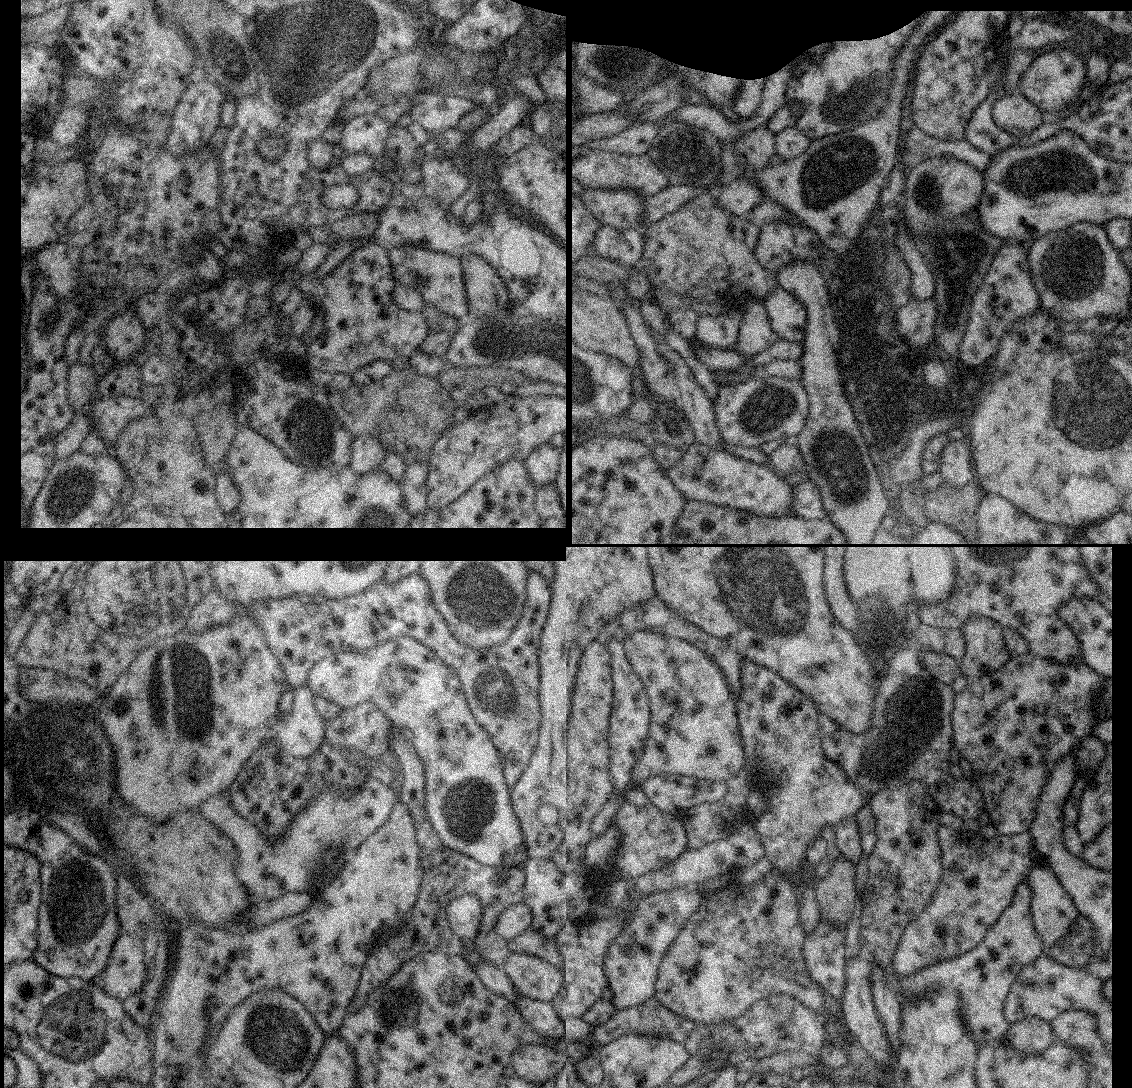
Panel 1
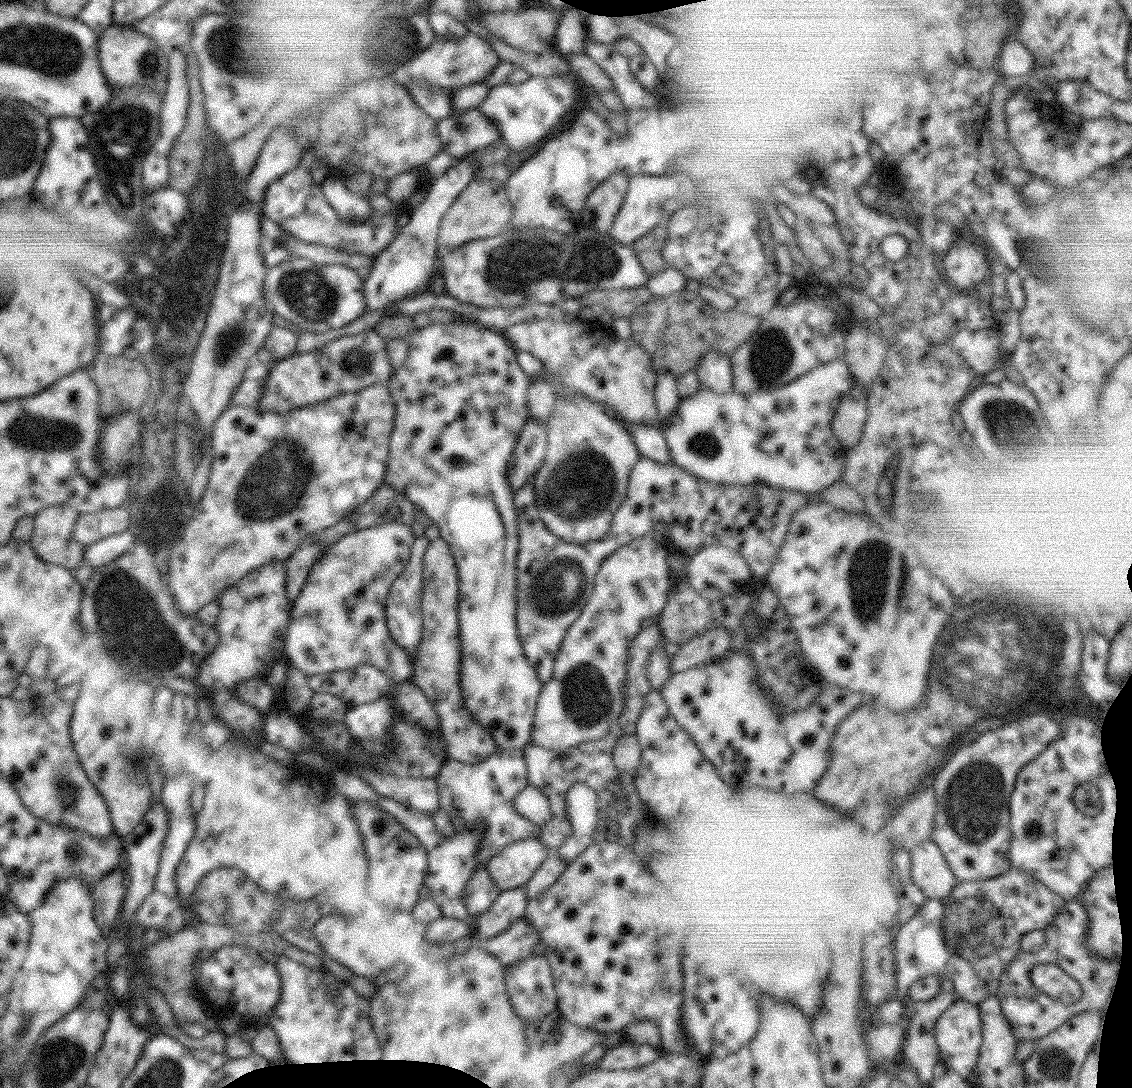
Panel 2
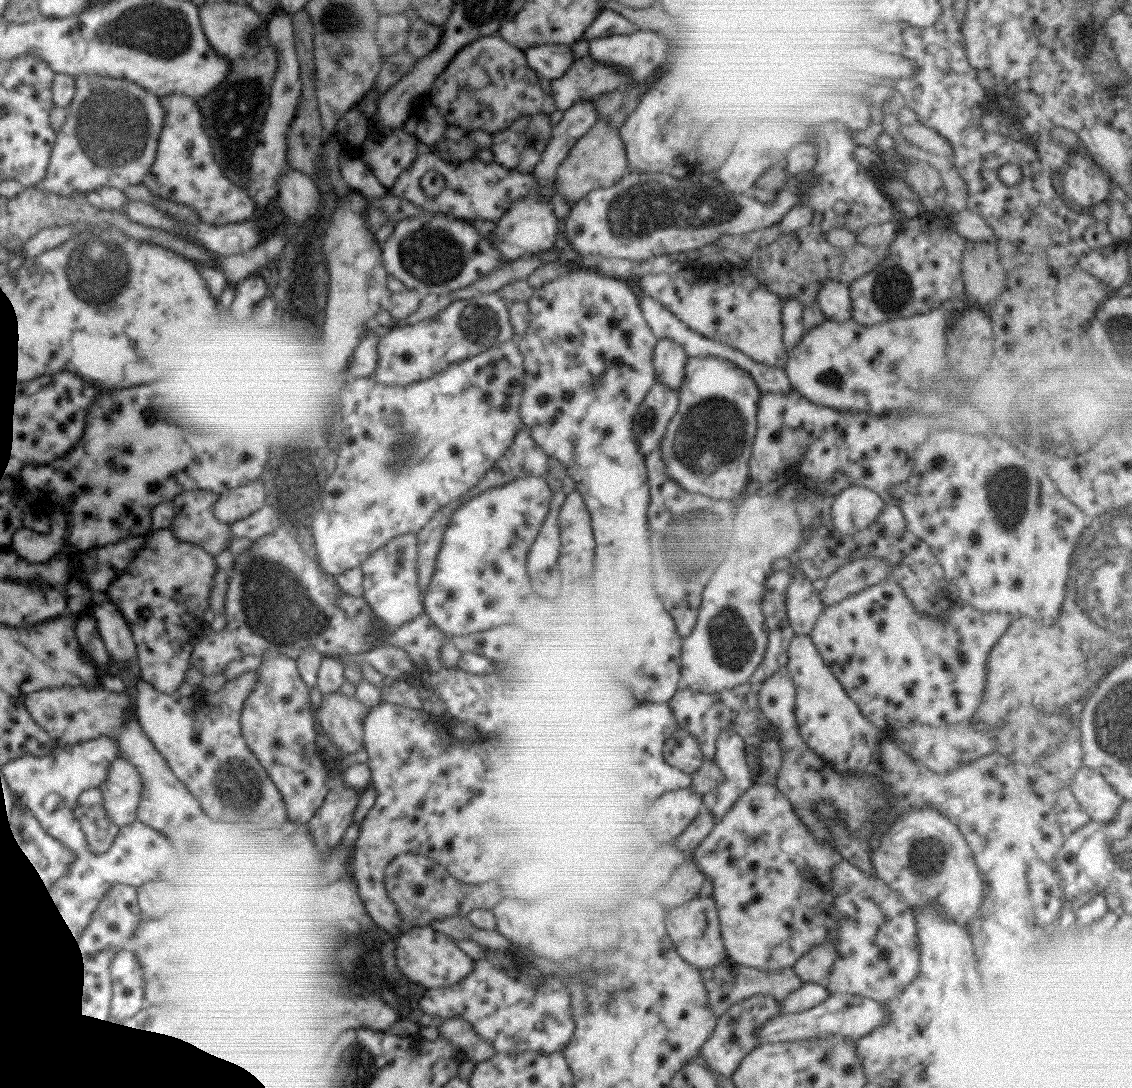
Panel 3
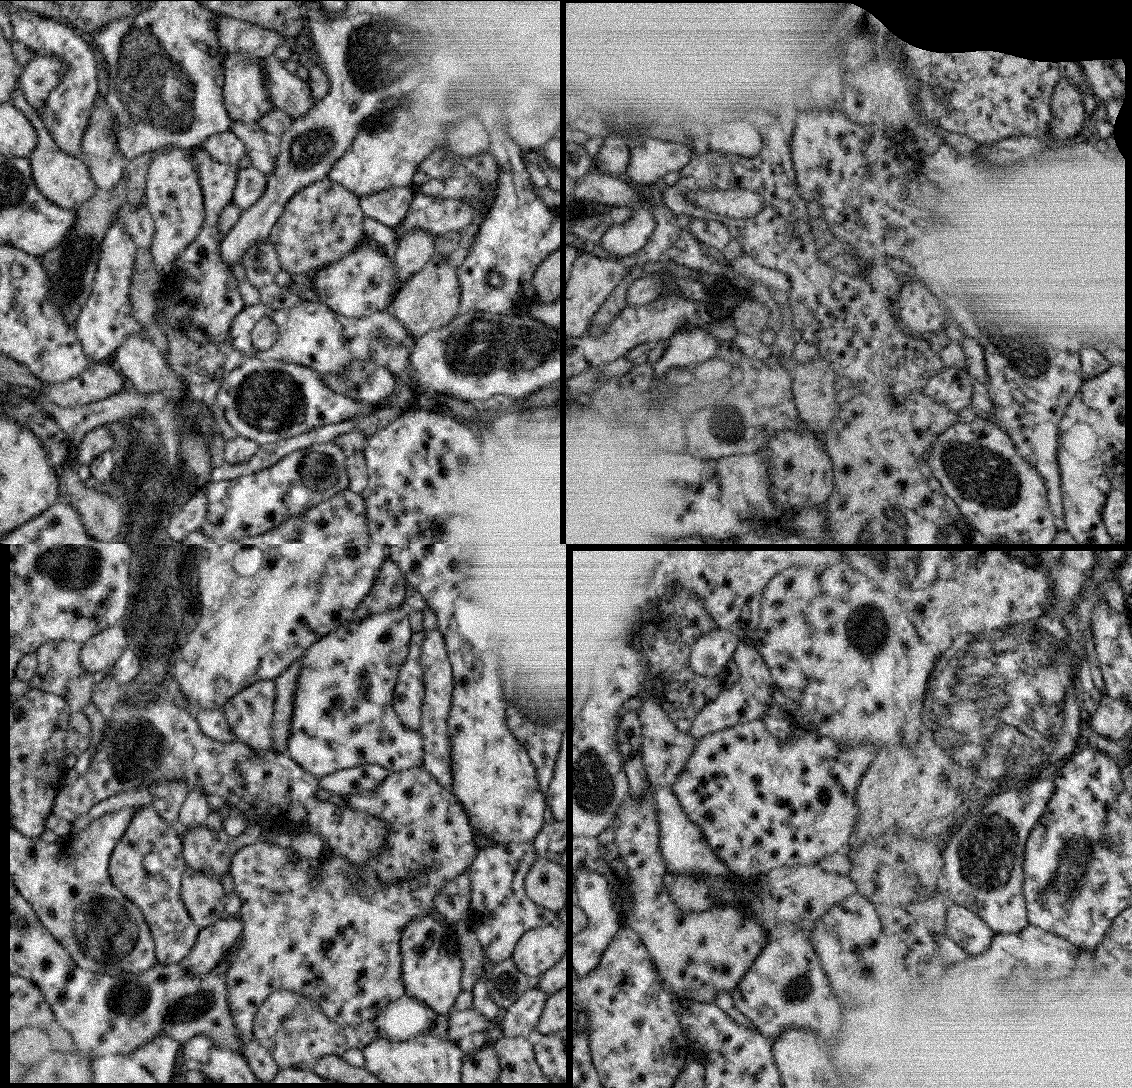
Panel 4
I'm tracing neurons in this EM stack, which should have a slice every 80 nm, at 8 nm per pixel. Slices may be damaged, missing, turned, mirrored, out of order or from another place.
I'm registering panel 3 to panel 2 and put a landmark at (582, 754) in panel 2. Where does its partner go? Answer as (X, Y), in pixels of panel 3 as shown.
(734, 699)

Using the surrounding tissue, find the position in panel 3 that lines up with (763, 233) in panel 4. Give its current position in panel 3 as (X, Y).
(929, 98)

